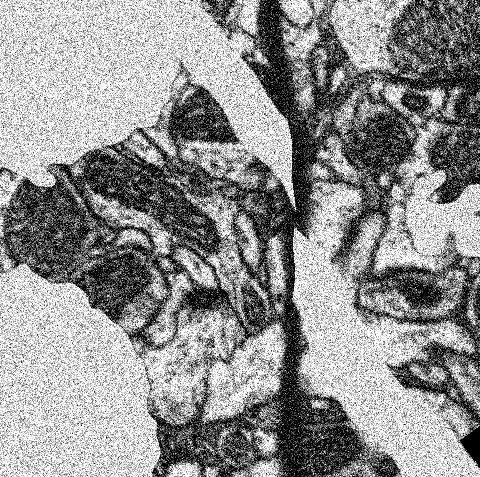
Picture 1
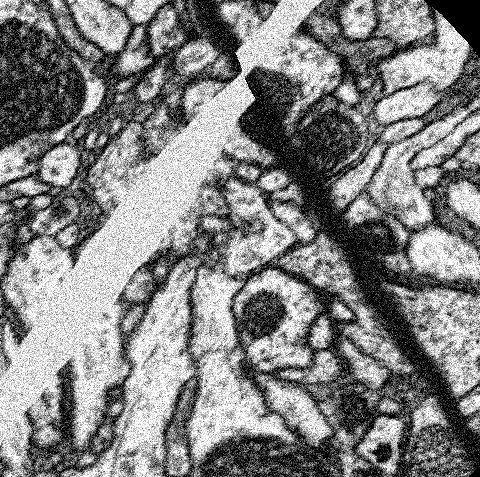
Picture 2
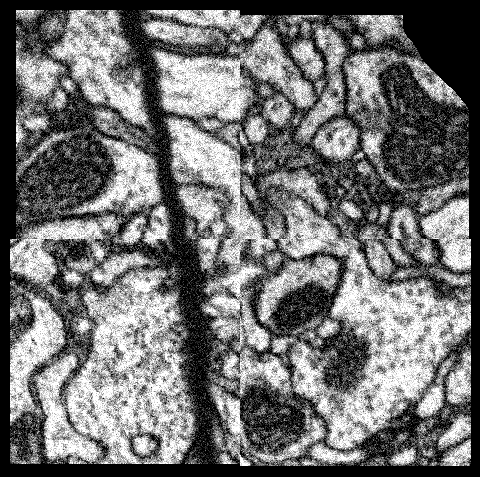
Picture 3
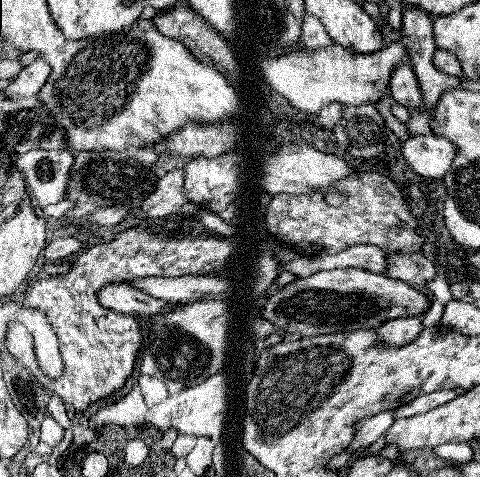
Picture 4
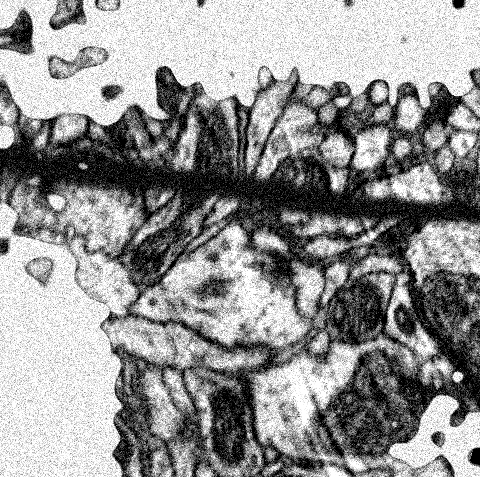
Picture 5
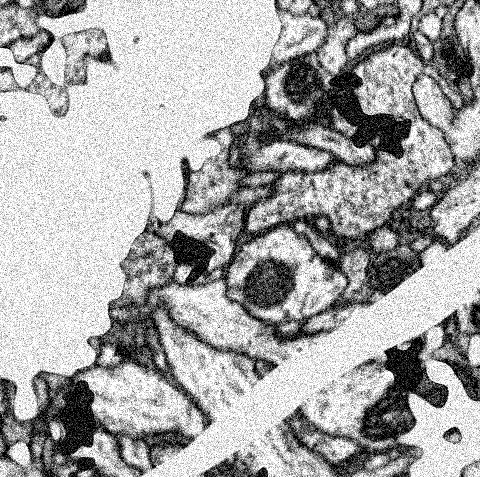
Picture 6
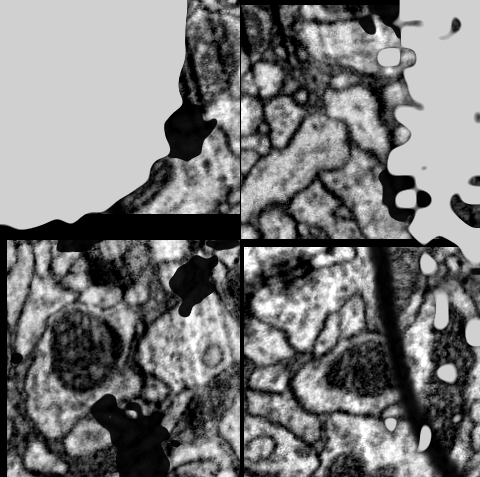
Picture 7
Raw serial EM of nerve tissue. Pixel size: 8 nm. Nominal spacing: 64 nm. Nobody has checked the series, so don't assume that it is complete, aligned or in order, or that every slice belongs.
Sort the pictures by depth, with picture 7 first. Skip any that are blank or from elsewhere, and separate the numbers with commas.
7, 5, 1, 4, 6, 2, 3

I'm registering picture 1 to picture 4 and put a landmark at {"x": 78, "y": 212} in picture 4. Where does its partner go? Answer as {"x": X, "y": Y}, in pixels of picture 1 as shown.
{"x": 359, "y": 109}

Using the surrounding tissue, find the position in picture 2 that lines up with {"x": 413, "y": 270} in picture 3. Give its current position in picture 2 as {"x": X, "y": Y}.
{"x": 185, "y": 30}

